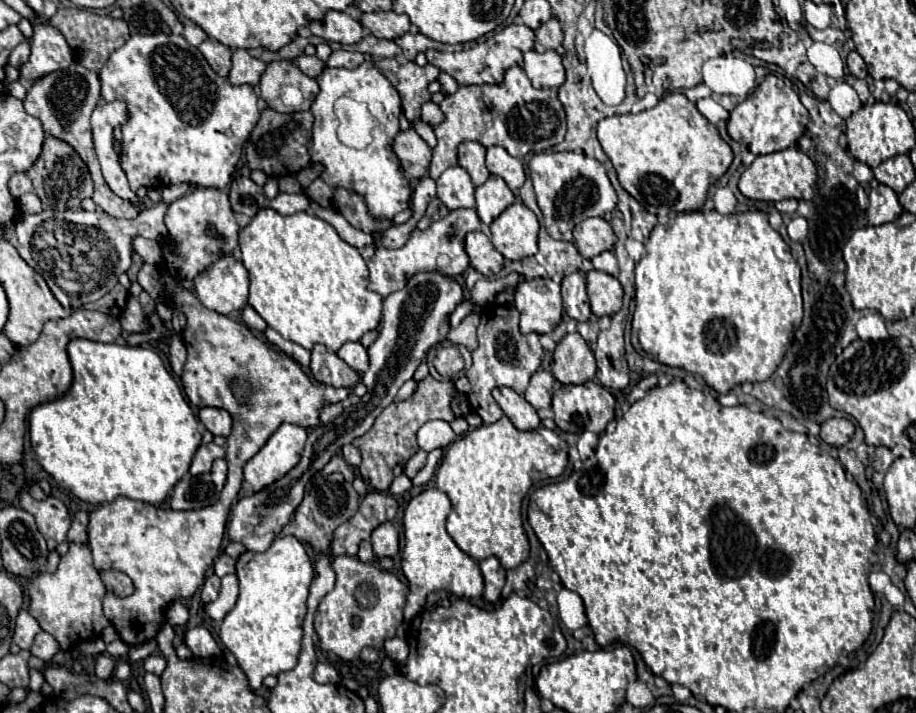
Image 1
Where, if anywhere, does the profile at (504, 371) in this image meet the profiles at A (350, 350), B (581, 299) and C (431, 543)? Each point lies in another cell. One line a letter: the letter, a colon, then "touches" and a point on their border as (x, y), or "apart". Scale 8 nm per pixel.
A: apart
B: apart
C: apart

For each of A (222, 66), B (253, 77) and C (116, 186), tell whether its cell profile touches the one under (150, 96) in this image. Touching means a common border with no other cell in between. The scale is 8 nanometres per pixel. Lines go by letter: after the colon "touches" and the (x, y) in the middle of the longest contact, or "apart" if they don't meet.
A: touches (209, 63)
B: touches (239, 84)
C: touches (123, 168)

